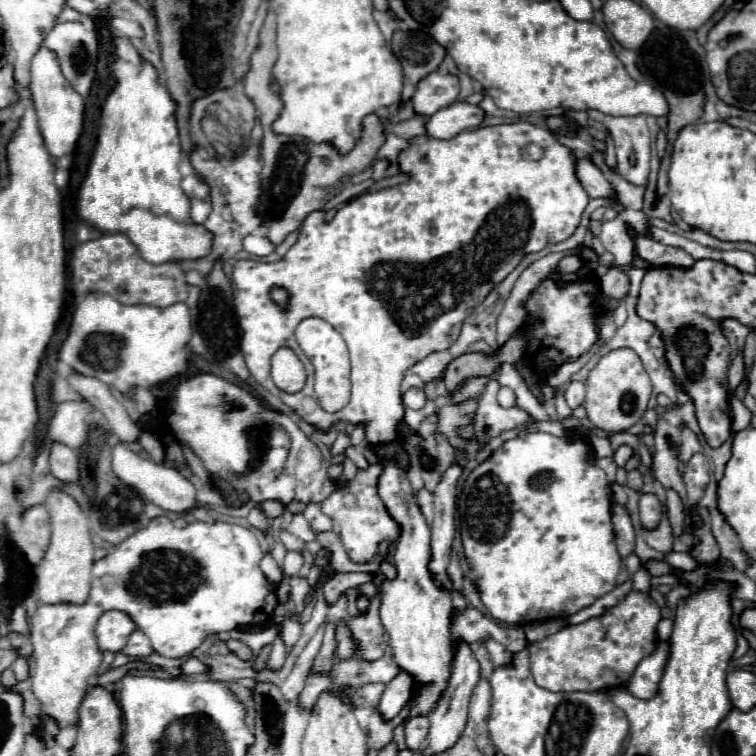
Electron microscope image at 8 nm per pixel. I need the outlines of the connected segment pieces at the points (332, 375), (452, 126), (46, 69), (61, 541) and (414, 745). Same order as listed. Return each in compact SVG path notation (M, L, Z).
M306 318L296 326L296 340L314 366L314 392L326 412L342 410L350 400L350 356L344 338L322 318Z
M454 102L428 118L426 128L432 138L454 138L466 128L478 128L484 120L484 110L468 102Z
M42 46L34 56L30 76L32 76L30 90L32 90L34 110L48 152L54 158L72 154L84 124L84 98L66 82L66 78L62 78L62 70L58 70L58 60L54 58L54 54L50 54L50 50L46 50L46 46Z
M52 488L46 498L46 508L52 518L52 542L46 550L46 556L36 566L36 584L42 604L54 602L74 602L82 604L90 592L90 570L94 566L94 544L90 538L88 518L80 510L78 502L62 492Z
M414 716L404 722L404 734L406 734L406 744L410 750L420 750L422 742L426 740L430 730L430 720L426 716Z

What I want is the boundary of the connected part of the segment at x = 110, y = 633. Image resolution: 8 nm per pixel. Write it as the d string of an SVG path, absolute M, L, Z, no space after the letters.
M108 610L100 616L96 626L98 646L108 652L120 652L134 630L136 630L136 624L126 612Z

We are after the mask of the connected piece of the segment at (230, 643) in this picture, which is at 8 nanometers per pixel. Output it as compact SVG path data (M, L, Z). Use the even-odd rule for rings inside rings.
M226 640L226 646L230 648L230 652L238 654L242 660L250 660L250 658L252 658L250 648L248 648L244 642L240 642L240 640Z

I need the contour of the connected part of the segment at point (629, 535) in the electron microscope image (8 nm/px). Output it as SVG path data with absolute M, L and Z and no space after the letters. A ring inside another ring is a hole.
M618 504L612 506L612 524L616 532L618 552L622 558L626 558L634 550L634 528L630 522L630 514L624 506L618 506Z

